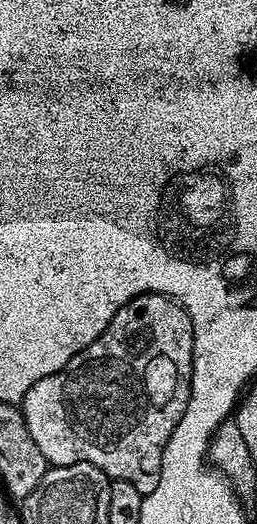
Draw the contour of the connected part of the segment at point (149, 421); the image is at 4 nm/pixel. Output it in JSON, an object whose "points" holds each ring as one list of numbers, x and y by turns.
{"points":[[140,294,138,298,132,298,126,306,119,308,119,312,115,312,111,324,90,346,74,353,62,373,43,376,43,380,31,384,31,388,25,393,25,398,19,404,19,409,25,417,27,432,31,432,31,440,35,440,35,444,39,444,39,452,43,452,46,463,50,467,79,464,80,462,95,464,95,468,99,468,110,480,131,484,144,496,155,492,155,484,159,484,159,472,163,464,163,448,167,444,171,432,175,432,183,412,187,412,192,371,193,325,185,309,180,302,174,302,166,294]]}

